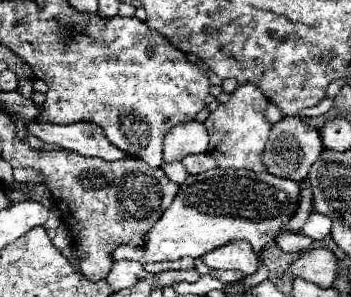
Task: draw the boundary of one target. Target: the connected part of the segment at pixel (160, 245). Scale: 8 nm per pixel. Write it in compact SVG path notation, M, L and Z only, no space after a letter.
M209 169L199 175L189 175L185 183L179 185L171 207L145 235L141 249L133 249L133 245L119 245L113 253L113 261L129 259L147 265L183 257L197 259L201 253L237 239L245 239L255 251L261 251L261 247L267 241L273 241L277 231L285 227L297 209L297 201L299 183L275 177L271 173L253 173L247 169Z

